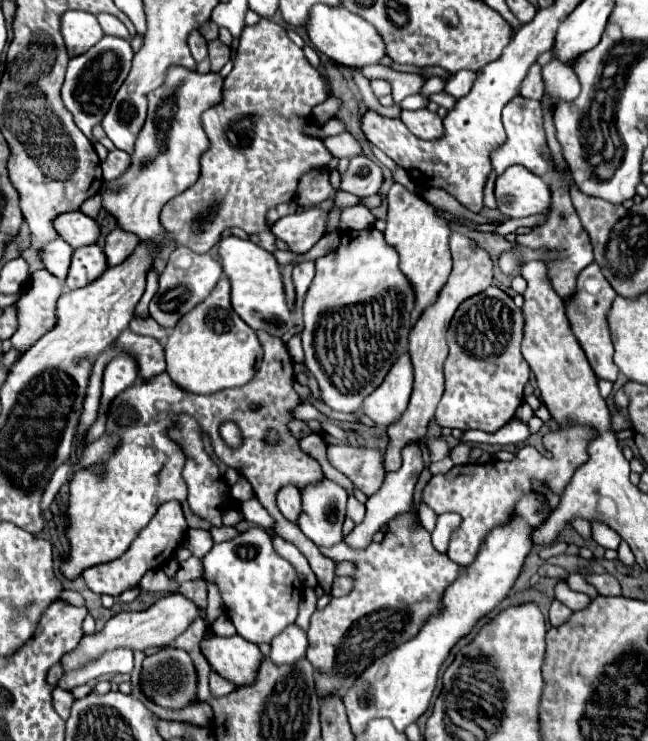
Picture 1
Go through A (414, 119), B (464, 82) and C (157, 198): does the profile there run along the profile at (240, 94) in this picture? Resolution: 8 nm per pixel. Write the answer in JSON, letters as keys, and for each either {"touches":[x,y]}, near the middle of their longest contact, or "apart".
{"A":"apart","B":"apart","C":{"touches":[199,158]}}

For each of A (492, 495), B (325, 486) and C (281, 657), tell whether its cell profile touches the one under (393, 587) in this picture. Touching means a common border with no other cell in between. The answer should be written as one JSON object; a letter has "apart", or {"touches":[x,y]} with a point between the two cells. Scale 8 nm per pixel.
{"A":{"touches":[453,561]},"B":{"touches":[332,545]},"C":{"touches":[307,643]}}

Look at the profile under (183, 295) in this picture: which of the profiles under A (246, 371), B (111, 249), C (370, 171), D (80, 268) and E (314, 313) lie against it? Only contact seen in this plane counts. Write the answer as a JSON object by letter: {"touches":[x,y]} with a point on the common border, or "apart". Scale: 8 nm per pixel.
{"A":{"touches":[196,303]},"B":"apart","C":"apart","D":"apart","E":"apart"}

